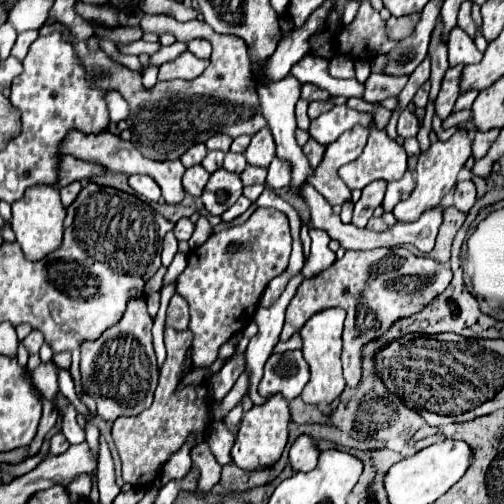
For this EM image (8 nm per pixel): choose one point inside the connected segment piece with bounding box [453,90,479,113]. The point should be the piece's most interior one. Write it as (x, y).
(465, 101)

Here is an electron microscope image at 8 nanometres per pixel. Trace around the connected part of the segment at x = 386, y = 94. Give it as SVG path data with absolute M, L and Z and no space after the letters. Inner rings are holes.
M370 74L366 80L366 102L384 102L386 98L396 98L400 90L406 86L406 76L392 76L392 74Z

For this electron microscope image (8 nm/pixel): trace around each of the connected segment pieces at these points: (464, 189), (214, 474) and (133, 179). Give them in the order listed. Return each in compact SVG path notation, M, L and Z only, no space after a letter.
M460 180L454 188L454 206L460 212L468 212L476 200L476 186L472 180Z
M200 442L196 448L192 448L192 458L196 460L196 468L200 472L198 488L202 492L210 492L212 486L220 480L220 464L216 462L214 454L208 450L206 442Z
M134 174L128 178L128 184L142 196L146 196L148 200L160 200L162 196L162 190L158 188L156 180L152 176L146 176L146 174Z

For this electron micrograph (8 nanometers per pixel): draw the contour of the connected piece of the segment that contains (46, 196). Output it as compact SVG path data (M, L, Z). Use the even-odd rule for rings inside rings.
M38 184L38 188L28 188L22 196L22 200L16 200L12 204L12 230L16 232L16 240L22 246L22 252L30 260L40 260L52 250L56 250L62 242L64 232L64 216L66 208L60 202L58 190L50 184Z

